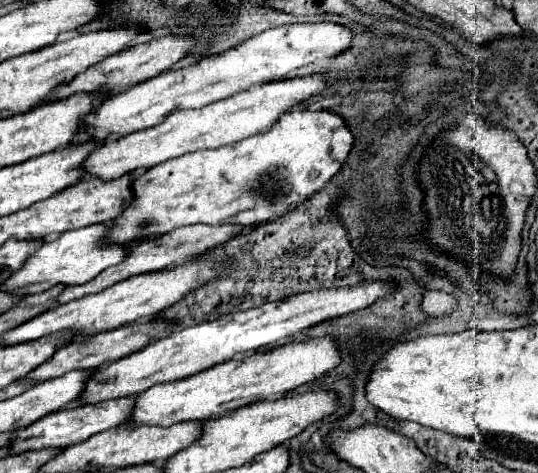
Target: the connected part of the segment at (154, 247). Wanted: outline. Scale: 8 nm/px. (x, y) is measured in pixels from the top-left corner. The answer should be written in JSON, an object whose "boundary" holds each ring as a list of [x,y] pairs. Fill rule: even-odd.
{"boundary":[[[195,224],[195,226],[183,226],[183,228],[177,228],[165,236],[159,236],[159,238],[149,238],[149,240],[141,240],[137,244],[133,244],[133,248],[129,248],[129,256],[117,264],[117,266],[111,266],[111,268],[105,268],[105,272],[101,272],[101,276],[95,276],[93,280],[89,280],[89,284],[81,284],[77,288],[65,288],[59,298],[57,298],[57,304],[67,304],[71,300],[77,300],[77,298],[83,298],[83,296],[89,296],[89,294],[97,294],[125,278],[131,278],[131,276],[137,276],[137,274],[149,274],[149,272],[159,272],[163,268],[173,268],[177,264],[185,264],[185,262],[193,262],[197,256],[201,256],[203,252],[207,252],[209,248],[217,246],[217,244],[223,244],[227,242],[231,236],[235,236],[237,232],[241,232],[245,228],[237,228],[233,224],[223,224],[223,226],[205,226],[205,224]]]}

